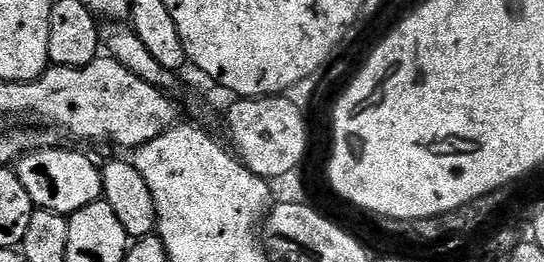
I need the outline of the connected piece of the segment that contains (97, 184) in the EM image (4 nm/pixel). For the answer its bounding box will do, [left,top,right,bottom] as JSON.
[17,147,103,218]

